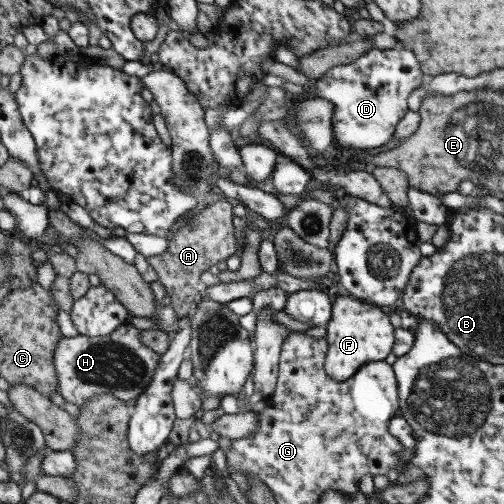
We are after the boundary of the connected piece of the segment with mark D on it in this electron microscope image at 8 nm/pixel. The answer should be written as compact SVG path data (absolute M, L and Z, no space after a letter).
M398 47L390 50L371 48L363 56L355 58L353 62L333 66L325 74L321 74L319 78L315 79L313 98L321 97L333 103L333 116L331 116L333 142L350 151L365 151L366 149L379 148L392 140L397 122L408 110L406 100L411 91L421 84L421 80L423 78L419 62L411 50Z

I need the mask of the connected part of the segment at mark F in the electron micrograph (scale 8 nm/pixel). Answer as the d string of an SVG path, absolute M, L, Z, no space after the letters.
M338 296L331 304L331 314L326 323L323 368L327 376L337 382L351 378L361 364L383 361L391 352L394 328L387 314L377 305L349 296Z

